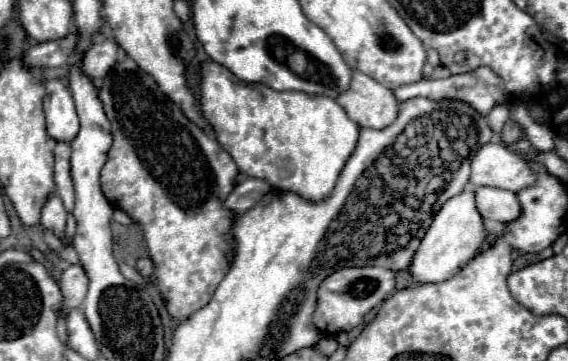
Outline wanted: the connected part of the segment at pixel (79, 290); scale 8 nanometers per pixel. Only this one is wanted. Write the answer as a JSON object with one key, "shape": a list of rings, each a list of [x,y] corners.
{"shape":[[[76,264],[62,272],[58,284],[60,284],[60,292],[62,292],[62,304],[56,310],[56,314],[66,316],[72,310],[82,306],[82,302],[86,298],[86,290],[88,290],[88,278],[86,278],[84,270]]]}

